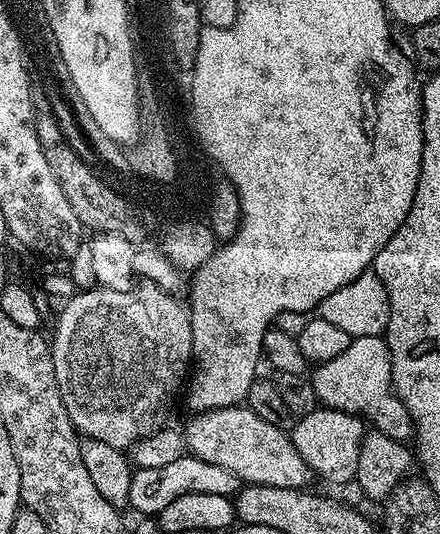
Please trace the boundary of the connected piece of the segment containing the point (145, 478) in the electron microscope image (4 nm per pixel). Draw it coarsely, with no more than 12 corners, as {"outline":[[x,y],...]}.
{"outline":[[191,455],[136,469],[128,505],[159,515],[181,495],[226,495],[242,482]]}

